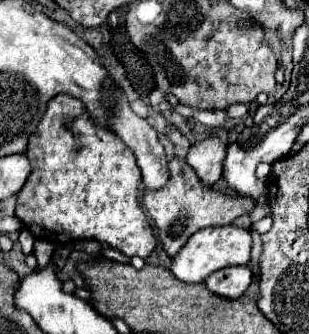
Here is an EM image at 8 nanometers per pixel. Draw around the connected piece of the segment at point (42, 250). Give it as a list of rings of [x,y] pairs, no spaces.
[[[35,240],[33,254],[37,258],[37,268],[45,268],[53,256],[53,244],[47,240]]]

